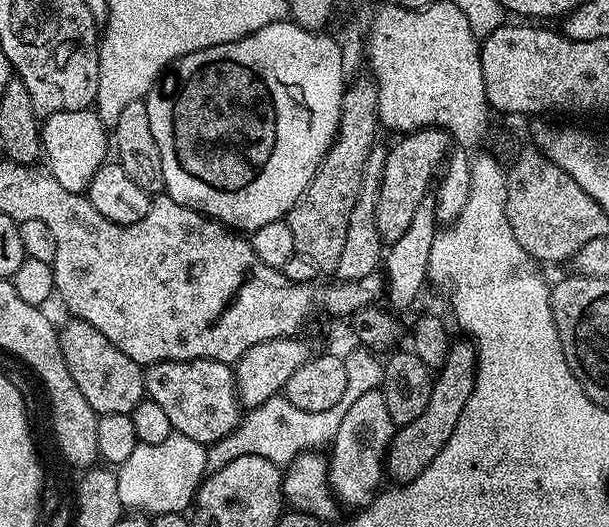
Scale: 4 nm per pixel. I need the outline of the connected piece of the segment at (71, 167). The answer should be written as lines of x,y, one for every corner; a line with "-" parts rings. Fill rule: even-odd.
95,108
79,109
78,111
58,111
57,113
47,114
43,118
40,131
40,143
42,146
42,157
46,164
47,172
51,173
66,191
71,193
84,193
88,184
94,179
94,175
102,168
110,157
110,133

